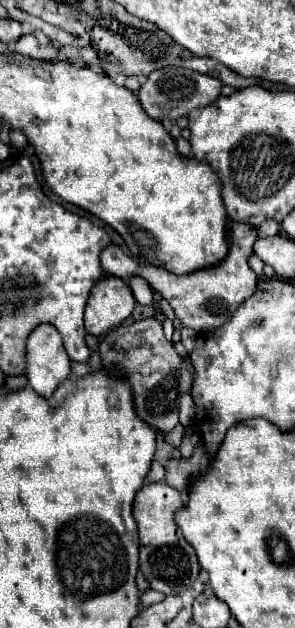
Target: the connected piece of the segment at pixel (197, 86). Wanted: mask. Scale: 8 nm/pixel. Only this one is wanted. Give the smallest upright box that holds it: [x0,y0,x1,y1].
[139,69,223,121]

